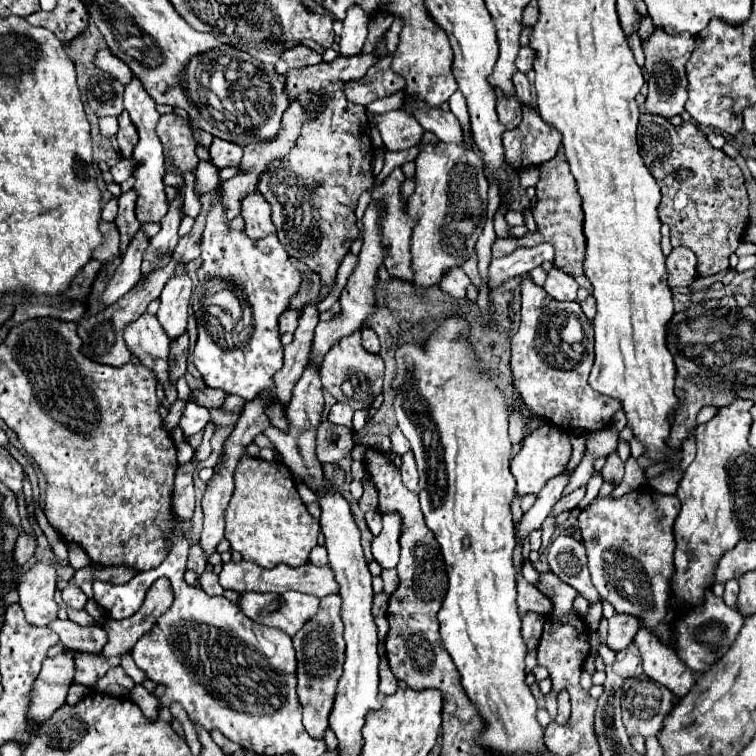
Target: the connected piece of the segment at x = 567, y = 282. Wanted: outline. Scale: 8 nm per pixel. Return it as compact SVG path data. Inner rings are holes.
M552 269L548 271L544 289L550 297L558 299L558 301L576 301L576 291L578 291L578 283L574 281L574 277L566 275L560 269Z

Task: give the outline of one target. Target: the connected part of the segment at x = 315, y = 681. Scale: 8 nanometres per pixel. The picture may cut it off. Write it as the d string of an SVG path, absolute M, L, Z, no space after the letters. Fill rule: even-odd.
M340 593L326 595L320 601L320 611L314 615L296 635L294 635L294 649L298 659L298 697L304 707L304 727L312 737L324 737L328 727L328 715L332 711L336 683L342 675L344 663L344 621L342 621L342 599Z

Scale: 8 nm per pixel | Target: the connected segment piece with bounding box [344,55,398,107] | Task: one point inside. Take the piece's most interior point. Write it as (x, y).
(380, 81)

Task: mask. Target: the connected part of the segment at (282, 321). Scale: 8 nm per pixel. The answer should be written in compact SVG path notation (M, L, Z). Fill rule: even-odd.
M286 309L286 311L280 315L280 319L278 319L280 333L294 333L294 331L296 331L296 321L298 321L298 315L300 315L300 311Z

